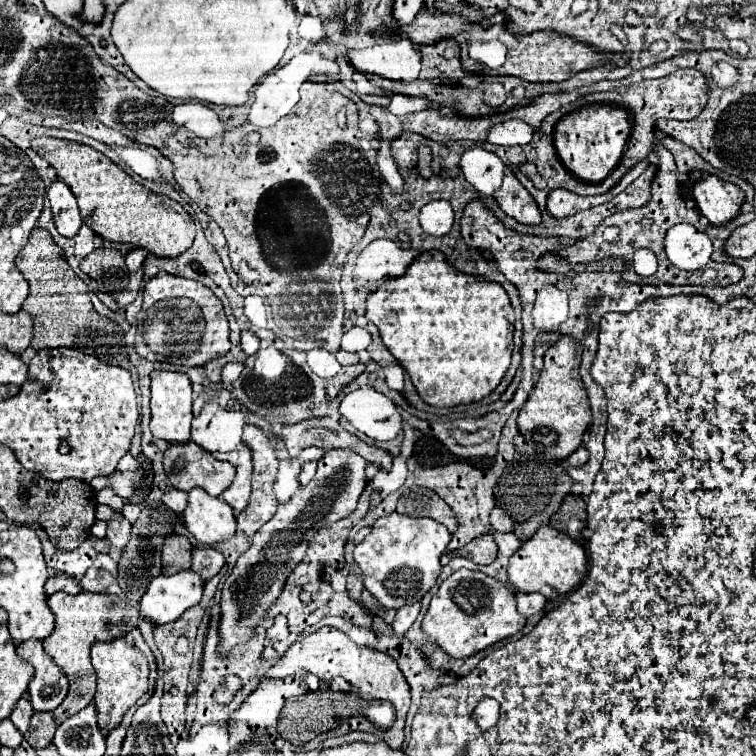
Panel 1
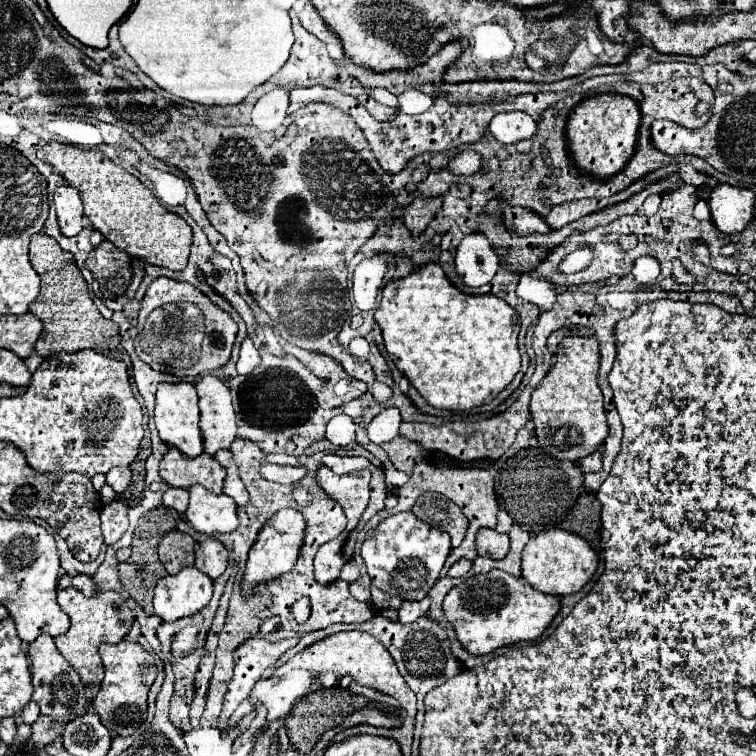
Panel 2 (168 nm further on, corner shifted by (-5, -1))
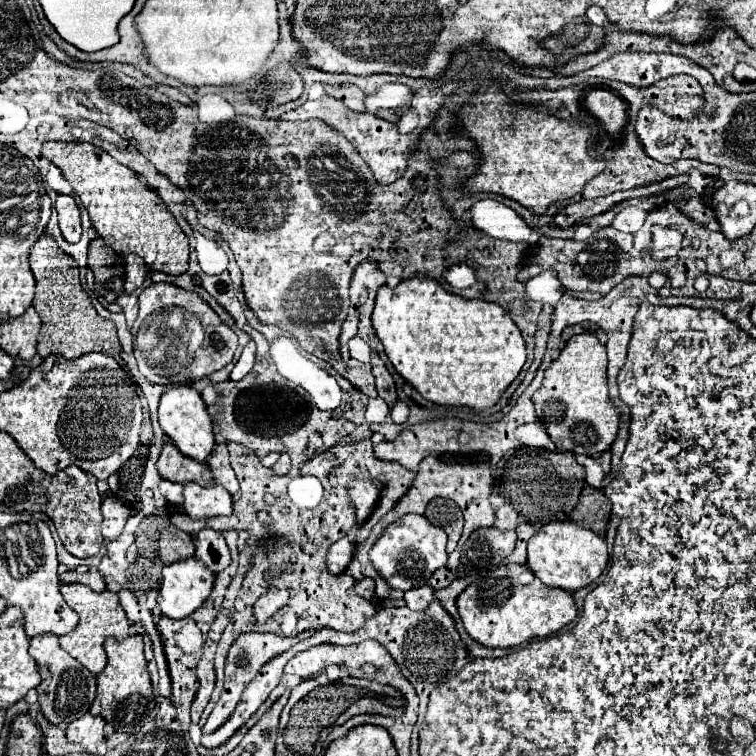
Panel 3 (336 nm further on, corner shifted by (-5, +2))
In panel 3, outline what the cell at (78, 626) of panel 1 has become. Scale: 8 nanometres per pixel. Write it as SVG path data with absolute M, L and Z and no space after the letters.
M60 585L60 593L64 597L64 601L78 613L80 621L78 625L72 629L72 633L62 635L60 637L60 647L70 653L76 661L80 661L92 675L100 675L100 671L106 667L106 653L104 653L104 641L106 637L114 637L116 641L122 641L128 637L130 631L130 621L120 605L118 593L112 591L102 591L102 593L94 593L90 587L86 585Z

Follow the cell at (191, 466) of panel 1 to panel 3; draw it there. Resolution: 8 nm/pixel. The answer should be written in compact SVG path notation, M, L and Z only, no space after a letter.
M170 441L164 445L156 467L158 467L158 473L168 481L176 481L182 485L188 481L194 481L202 487L216 485L216 481L212 477L212 469L206 463L200 463L200 461L194 461L194 459L182 455Z

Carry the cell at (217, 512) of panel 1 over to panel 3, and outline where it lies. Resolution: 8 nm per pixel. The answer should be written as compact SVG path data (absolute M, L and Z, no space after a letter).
M186 483L182 507L192 519L232 515L232 497L222 485L200 487L198 483Z

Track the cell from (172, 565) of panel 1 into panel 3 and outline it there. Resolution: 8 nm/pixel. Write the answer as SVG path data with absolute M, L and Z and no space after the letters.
M170 525L160 533L160 559L164 565L186 561L194 557L194 541L186 531Z

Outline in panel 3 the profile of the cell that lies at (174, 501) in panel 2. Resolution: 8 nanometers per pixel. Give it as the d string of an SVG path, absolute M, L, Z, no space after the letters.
M162 479L162 483L160 483L160 493L168 499L168 503L172 503L172 505L182 505L182 485L178 485L178 483L174 483L174 481Z

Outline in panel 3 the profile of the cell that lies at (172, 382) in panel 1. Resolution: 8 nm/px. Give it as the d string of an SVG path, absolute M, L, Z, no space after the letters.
M176 385L168 389L160 397L160 407L158 407L158 421L162 431L174 441L174 445L190 459L204 461L212 449L214 449L214 435L212 435L212 421L208 417L206 405L200 397L200 391L190 387L190 385Z

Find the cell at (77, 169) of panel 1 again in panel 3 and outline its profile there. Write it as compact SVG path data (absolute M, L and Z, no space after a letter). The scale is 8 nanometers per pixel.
M46 141L42 155L64 173L82 205L88 209L98 235L118 255L136 253L150 269L172 275L182 275L188 269L188 237L162 199L158 199L158 195L130 167L120 165L100 147L76 141Z

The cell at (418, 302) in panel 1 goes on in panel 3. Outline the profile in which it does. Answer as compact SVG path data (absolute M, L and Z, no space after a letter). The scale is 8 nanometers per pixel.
M430 277L404 279L396 287L382 285L372 325L394 369L436 405L488 409L518 377L526 361L524 339L504 307L448 293Z

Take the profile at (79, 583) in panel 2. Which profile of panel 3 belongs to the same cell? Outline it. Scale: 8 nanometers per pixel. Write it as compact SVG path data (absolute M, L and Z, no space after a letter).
M88 569L88 571L84 571L84 573L74 573L74 571L70 571L68 575L70 575L70 577L68 577L68 583L70 583L70 579L72 579L72 583L84 583L84 585L88 585L92 591L96 591L96 593L100 593L100 591L106 589L106 583L104 583L102 575L98 573L98 569Z

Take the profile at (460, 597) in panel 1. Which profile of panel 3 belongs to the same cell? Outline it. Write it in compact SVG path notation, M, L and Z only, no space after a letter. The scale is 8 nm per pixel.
M500 565L488 577L476 579L472 585L468 585L458 595L456 607L458 607L458 615L460 615L468 635L486 647L516 647L516 645L522 645L536 637L548 637L548 635L560 631L570 621L574 621L574 617L576 617L576 605L574 605L572 593L544 585L526 565Z

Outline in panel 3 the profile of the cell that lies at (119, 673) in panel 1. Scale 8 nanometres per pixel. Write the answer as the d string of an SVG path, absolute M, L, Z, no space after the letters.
M130 635L124 641L106 639L104 651L108 655L106 669L96 677L98 693L90 707L92 715L100 715L106 723L110 723L116 731L136 731L140 729L154 711L154 693L150 685L150 673L144 659L144 641L140 635Z

